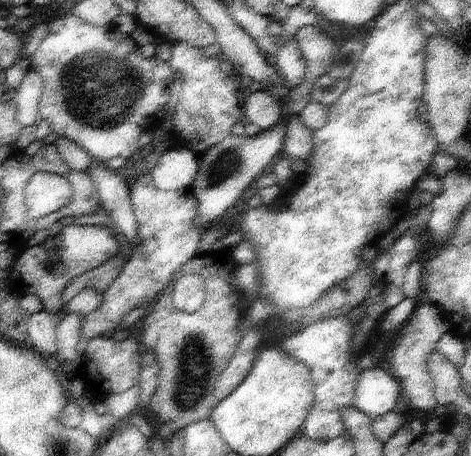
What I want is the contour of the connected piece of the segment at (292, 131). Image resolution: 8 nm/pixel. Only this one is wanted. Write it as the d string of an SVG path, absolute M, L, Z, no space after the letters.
M288 114L288 136L286 136L286 148L284 148L284 156L288 156L290 160L298 160L298 162L306 162L312 154L310 146L312 146L312 132L302 124L298 114Z

